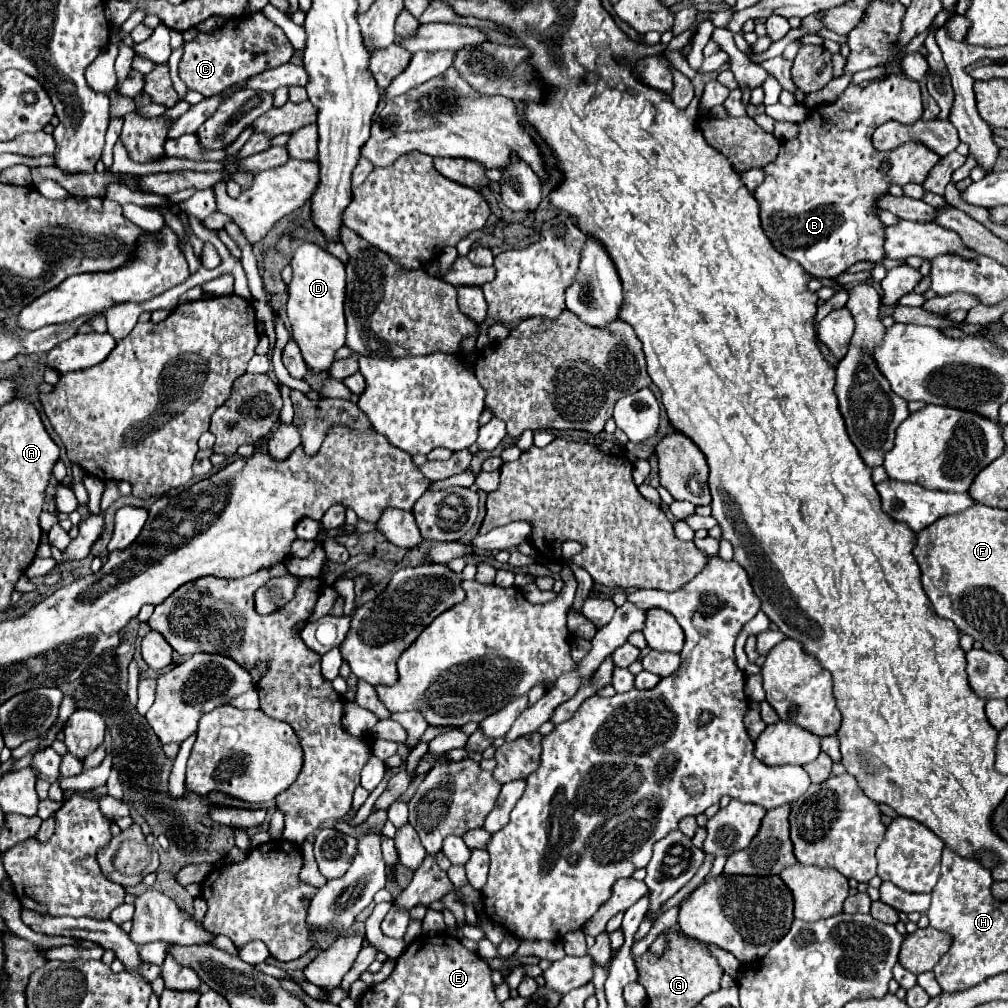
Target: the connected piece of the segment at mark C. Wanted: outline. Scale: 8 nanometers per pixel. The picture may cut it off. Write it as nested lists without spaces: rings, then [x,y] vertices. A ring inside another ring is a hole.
[[[254,12],[240,24],[236,24],[232,32],[226,30],[226,26],[216,28],[214,32],[208,34],[198,32],[194,40],[184,44],[184,54],[178,70],[180,78],[186,82],[190,90],[196,90],[204,96],[214,96],[220,94],[224,88],[250,78],[252,74],[290,62],[292,54],[294,48],[286,38],[286,34],[282,32],[282,28],[272,24],[262,12]],[[266,38],[270,38],[270,42],[262,42],[264,48],[256,48],[256,44]]]

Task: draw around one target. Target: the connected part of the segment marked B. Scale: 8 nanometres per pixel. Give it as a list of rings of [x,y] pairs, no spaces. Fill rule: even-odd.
[[[892,74],[884,76],[878,82],[872,82],[868,86],[848,86],[840,98],[832,104],[822,104],[814,108],[804,122],[800,122],[800,134],[798,138],[784,140],[780,146],[778,158],[774,164],[764,166],[766,178],[764,182],[754,190],[754,198],[760,202],[762,212],[762,228],[766,236],[772,240],[774,248],[782,252],[786,258],[794,258],[800,262],[800,266],[816,278],[834,278],[852,264],[860,260],[872,260],[880,262],[884,258],[884,224],[874,214],[876,210],[876,198],[884,192],[888,192],[890,182],[896,184],[908,184],[918,182],[922,184],[928,172],[934,168],[934,164],[940,160],[938,154],[928,150],[926,146],[918,142],[906,142],[900,148],[892,152],[878,152],[874,150],[870,136],[872,132],[888,122],[896,120],[902,124],[912,124],[920,120],[922,116],[922,100],[920,100],[920,84],[906,74]],[[890,160],[892,168],[888,174],[880,172],[880,162]]]

